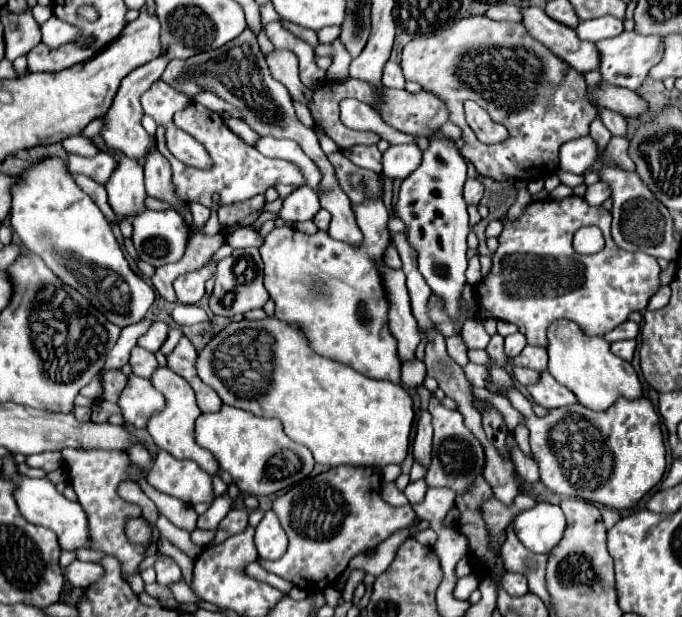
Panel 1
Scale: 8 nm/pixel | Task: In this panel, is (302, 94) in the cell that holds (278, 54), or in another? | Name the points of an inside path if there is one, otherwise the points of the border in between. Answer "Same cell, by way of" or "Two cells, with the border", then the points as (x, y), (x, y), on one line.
Same cell, by way of (290, 75)

